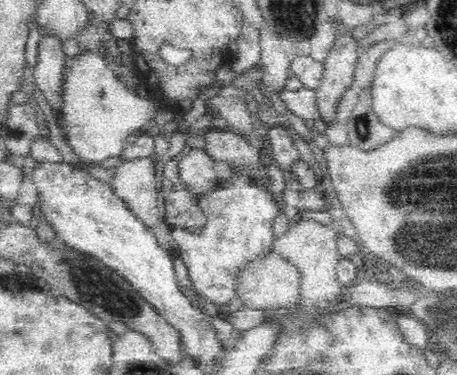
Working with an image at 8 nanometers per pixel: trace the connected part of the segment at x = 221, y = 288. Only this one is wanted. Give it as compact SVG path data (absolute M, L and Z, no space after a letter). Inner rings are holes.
M233 172L229 178L222 179L222 185L216 190L197 195L196 198L207 218L202 230L188 231L173 226L171 234L175 240L177 254L180 254L187 268L192 289L208 303L222 307L234 298L234 278L243 263L248 258L262 254L263 251L273 250L273 223L279 213L279 205L271 190L256 187L248 175L240 175L236 172Z

